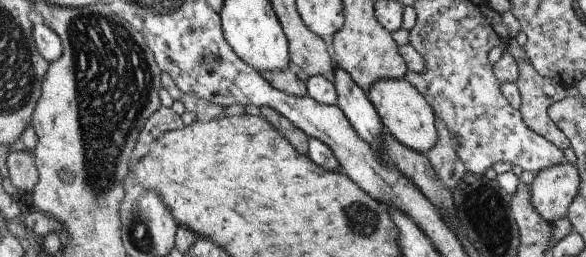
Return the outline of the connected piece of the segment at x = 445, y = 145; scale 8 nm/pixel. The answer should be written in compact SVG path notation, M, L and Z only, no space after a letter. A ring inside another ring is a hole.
M435 115L435 125L438 138L436 144L427 151L427 157L436 176L448 189L455 189L467 169L463 160L458 156L458 141L450 132L446 123Z

